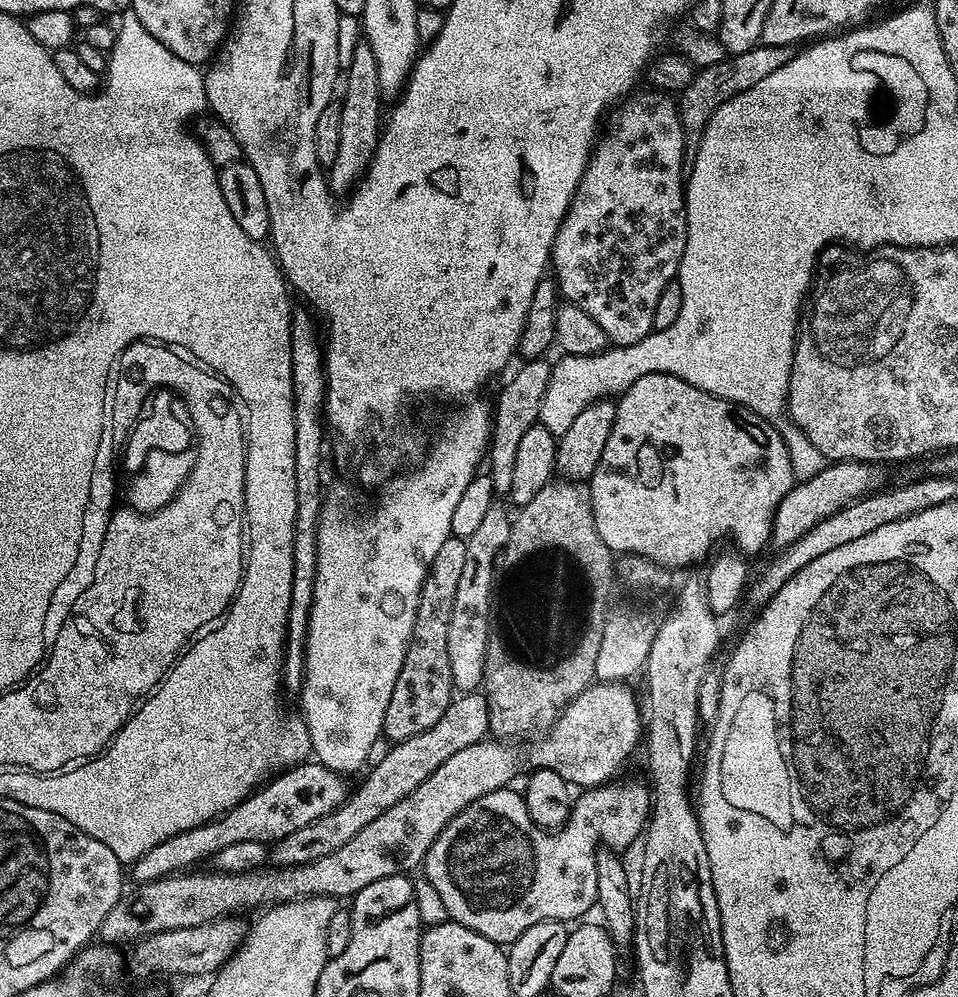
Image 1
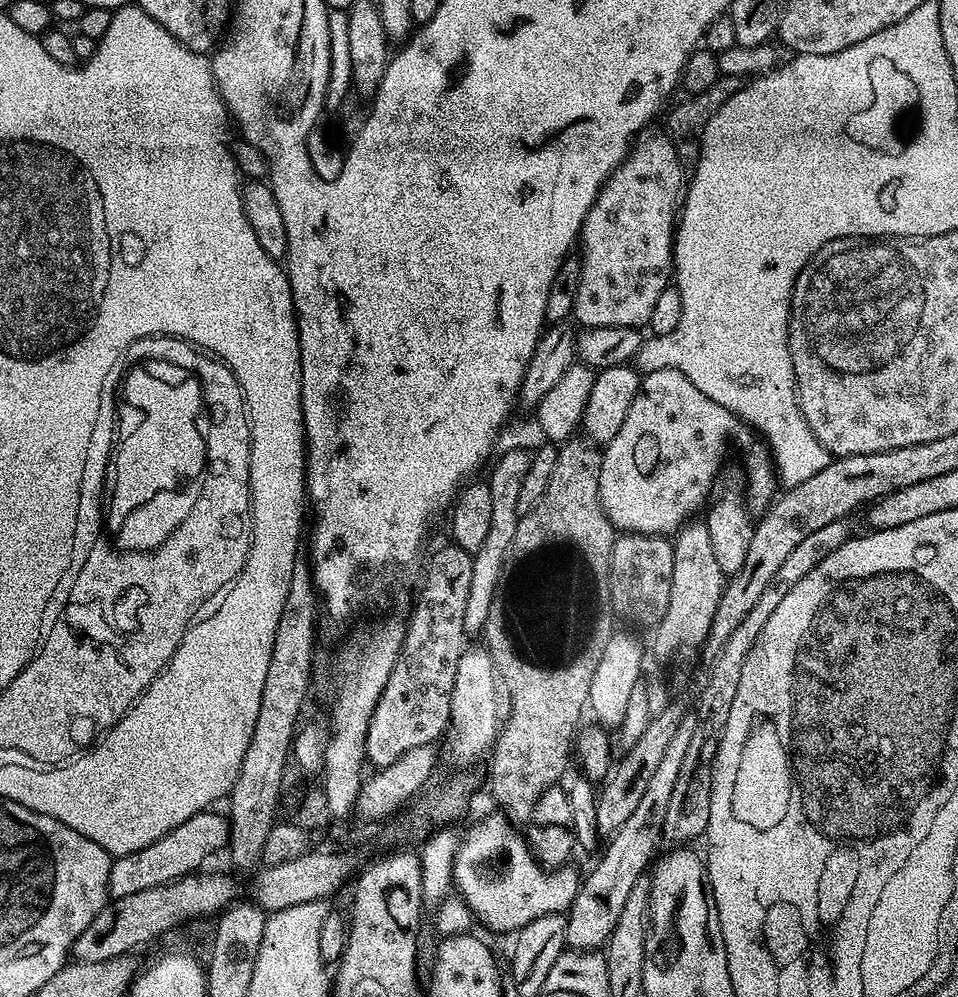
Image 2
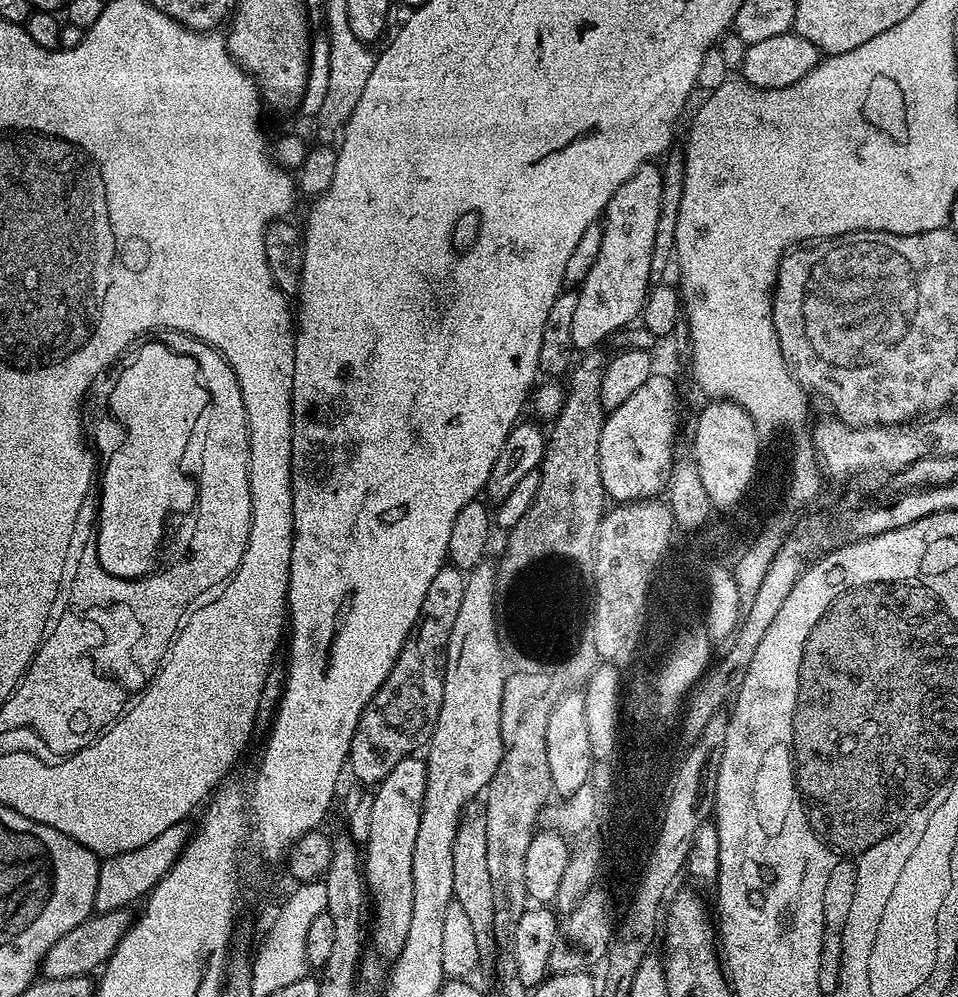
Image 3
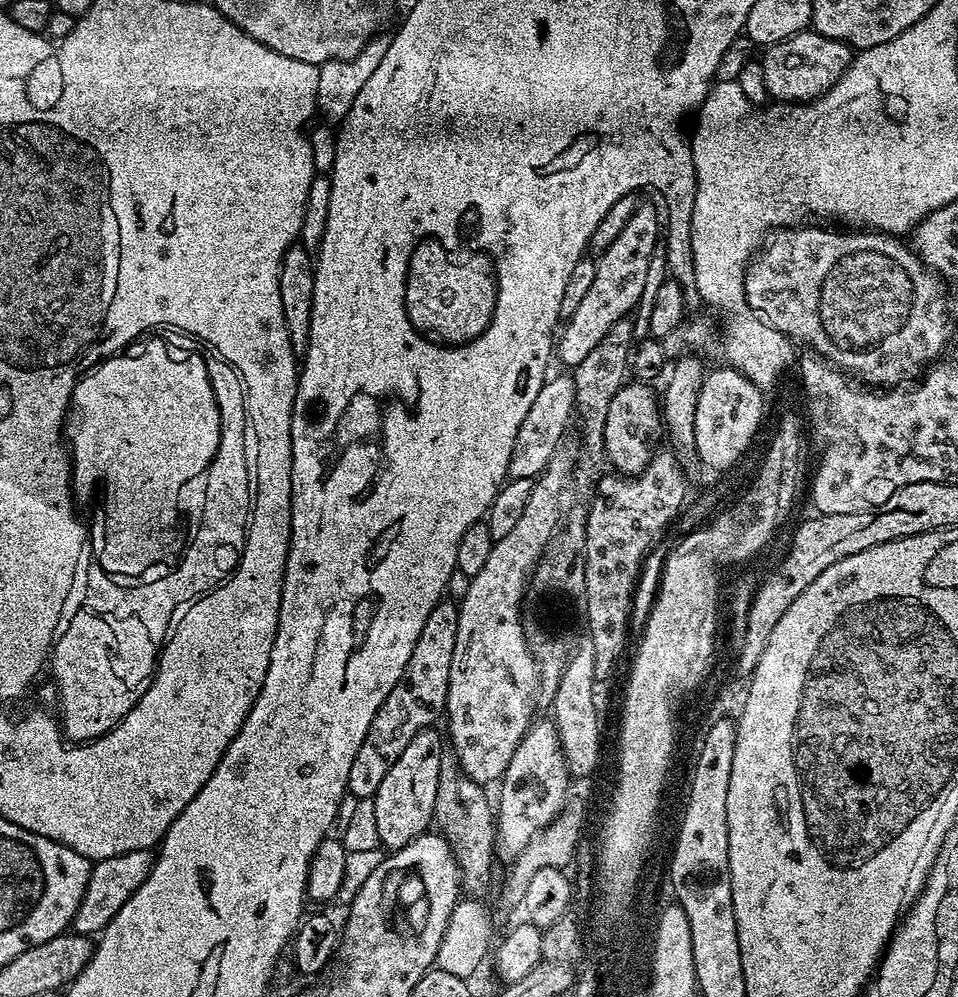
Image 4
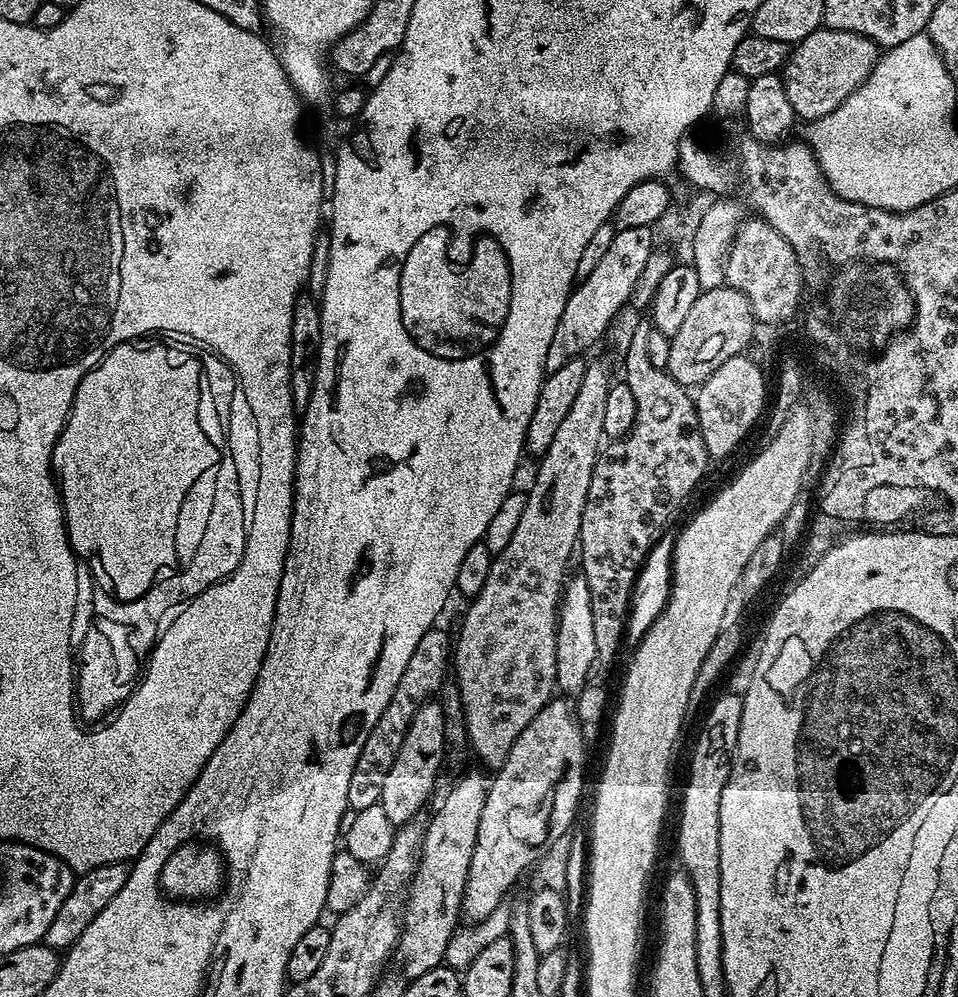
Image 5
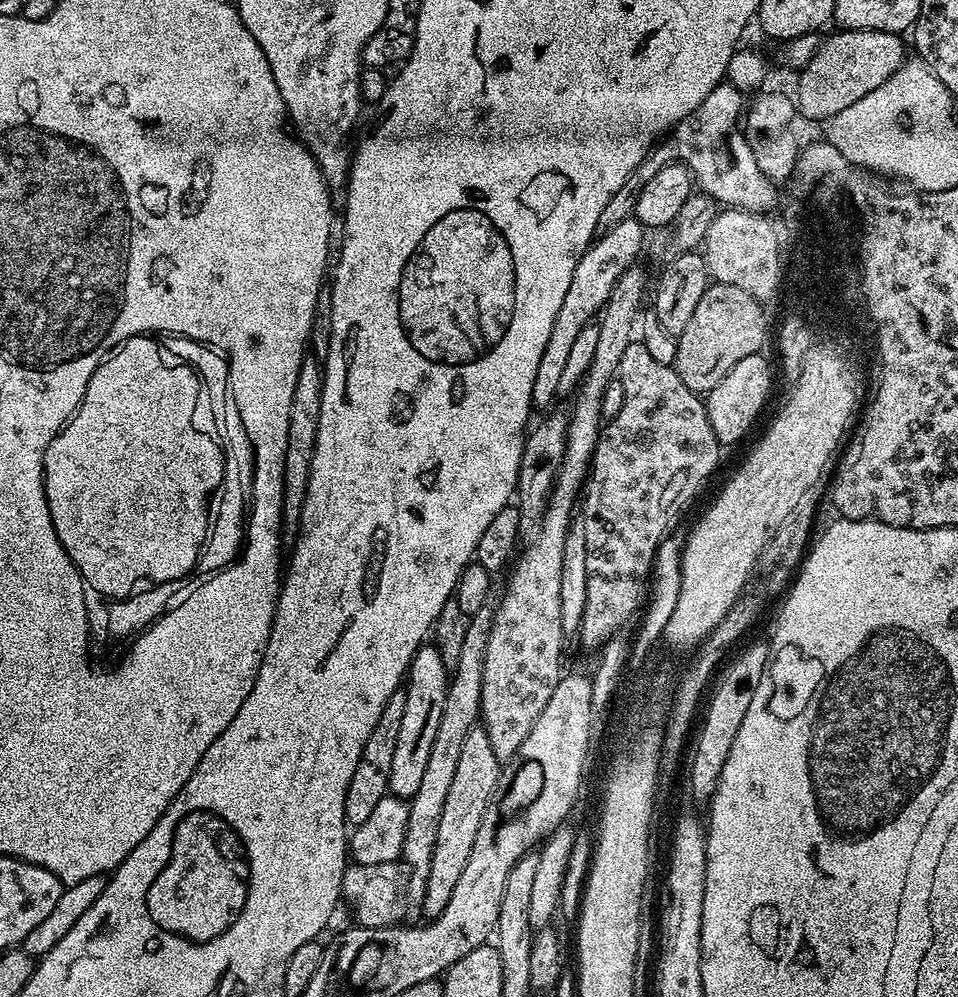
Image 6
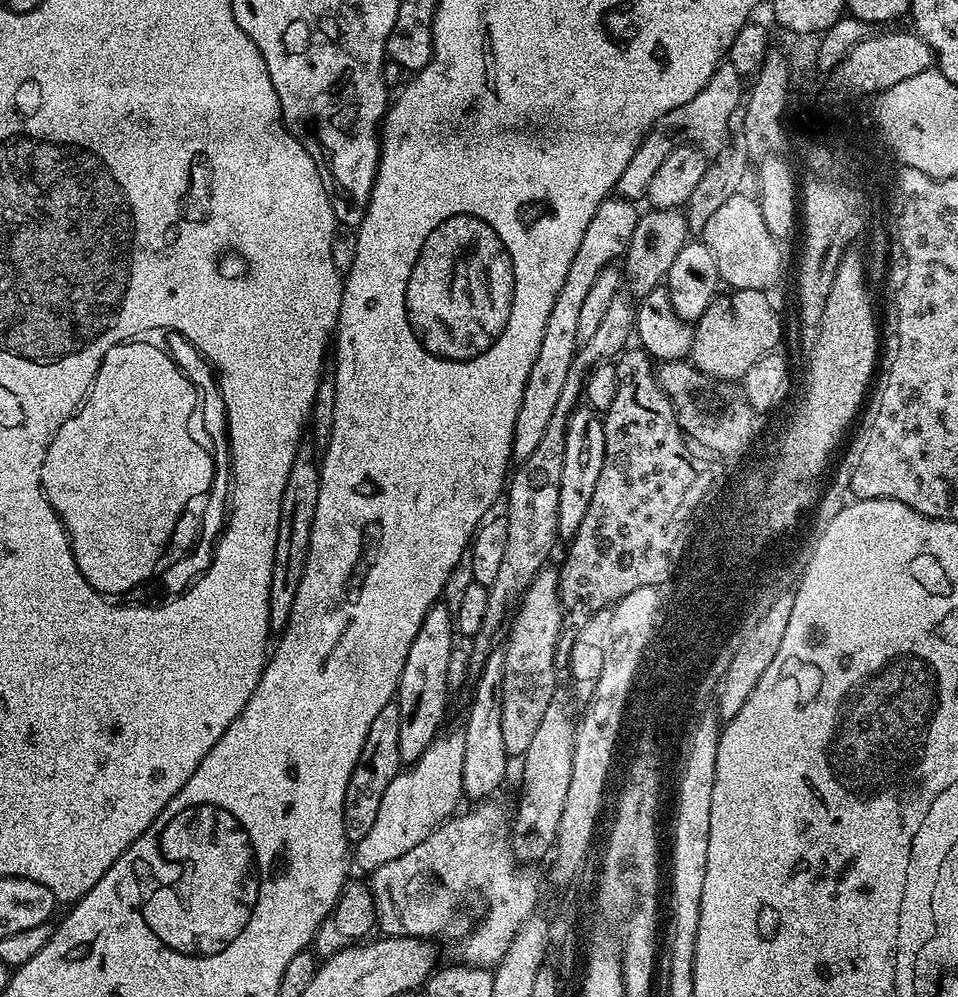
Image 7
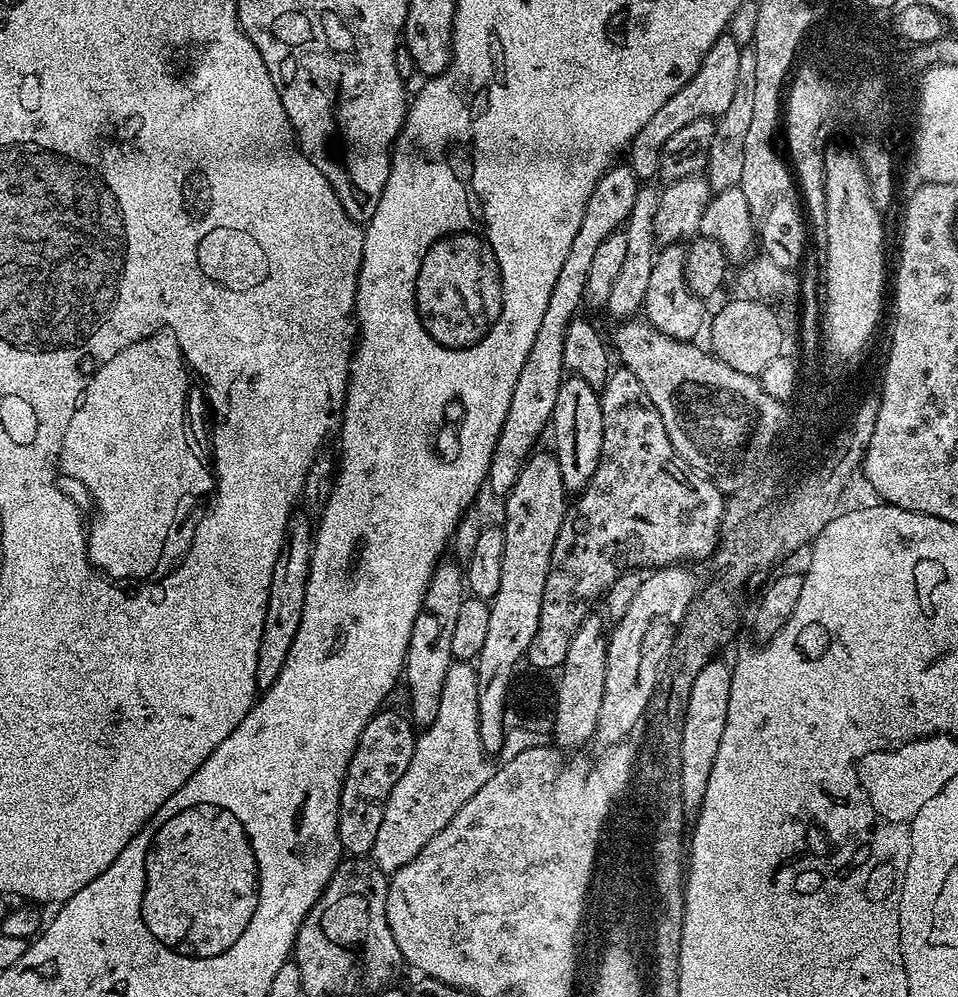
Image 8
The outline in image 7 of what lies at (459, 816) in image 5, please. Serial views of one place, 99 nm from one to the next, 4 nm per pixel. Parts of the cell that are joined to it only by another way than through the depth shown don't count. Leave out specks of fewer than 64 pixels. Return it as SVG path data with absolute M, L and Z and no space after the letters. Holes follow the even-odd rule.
M493 650L484 667L479 669L480 681L476 684L476 693L472 696L472 705L468 708L468 717L464 720L464 749L462 750L462 786L464 796L472 802L484 802L491 792L500 788L504 775L508 772L510 757L502 739L502 678L504 677L504 653Z

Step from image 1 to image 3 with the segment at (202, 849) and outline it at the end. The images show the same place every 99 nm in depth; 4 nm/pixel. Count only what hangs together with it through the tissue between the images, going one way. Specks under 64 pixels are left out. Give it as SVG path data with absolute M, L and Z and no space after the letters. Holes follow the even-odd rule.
M187 823L170 826L154 838L154 842L146 842L146 846L138 846L138 850L126 850L126 854L109 856L98 870L98 886L94 890L94 909L97 913L119 912L127 909L127 904L143 901L152 889L158 886L160 879L174 867L184 853L190 839Z

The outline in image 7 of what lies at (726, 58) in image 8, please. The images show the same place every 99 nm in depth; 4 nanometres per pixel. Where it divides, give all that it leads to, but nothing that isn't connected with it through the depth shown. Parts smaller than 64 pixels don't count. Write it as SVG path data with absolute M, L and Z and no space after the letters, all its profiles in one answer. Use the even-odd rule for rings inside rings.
M725 62L718 70L714 70L710 82L706 82L706 86L702 86L702 90L698 90L698 94L694 94L690 102L670 110L661 120L657 120L645 132L644 139L634 150L630 162L626 162L626 170L622 170L622 178L618 178L616 183L615 195L633 202L643 201L650 178L654 178L654 170L658 170L658 166L666 162L666 154L677 148L678 140L680 144L691 144L693 148L698 148L705 154L723 153L729 147L728 123L731 122L736 107L738 107L737 112L741 107L742 97L746 92L746 84L740 80L743 80L740 71ZM676 136L680 138L676 140Z

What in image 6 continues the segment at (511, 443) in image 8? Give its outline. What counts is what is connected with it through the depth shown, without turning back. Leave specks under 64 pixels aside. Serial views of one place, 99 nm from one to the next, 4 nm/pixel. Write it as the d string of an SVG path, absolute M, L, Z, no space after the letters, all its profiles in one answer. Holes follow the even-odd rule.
M633 218L618 222L614 230L597 235L592 245L582 254L578 266L574 266L574 278L570 278L570 290L566 290L566 298L558 310L558 318L554 318L554 326L550 326L550 338L546 341L546 350L542 350L538 371L534 373L532 403L537 409L547 409L547 404L552 399L557 399L560 394L558 381L562 369L566 367L566 357L570 355L574 338L578 338L578 330L582 330L582 326L603 309L618 278L622 278L624 271L639 261L636 259L642 256L645 248L646 229Z

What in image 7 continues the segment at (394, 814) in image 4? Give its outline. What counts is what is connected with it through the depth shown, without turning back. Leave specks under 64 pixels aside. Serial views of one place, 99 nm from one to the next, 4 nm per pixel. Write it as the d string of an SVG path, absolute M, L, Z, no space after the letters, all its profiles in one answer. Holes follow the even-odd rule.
M437 602L422 618L414 642L410 642L410 654L406 654L406 666L402 666L398 703L400 721L398 722L398 754L405 765L415 764L436 737L441 735L440 723L444 720L444 711L448 708L448 671L450 654L454 647L454 616L443 602Z

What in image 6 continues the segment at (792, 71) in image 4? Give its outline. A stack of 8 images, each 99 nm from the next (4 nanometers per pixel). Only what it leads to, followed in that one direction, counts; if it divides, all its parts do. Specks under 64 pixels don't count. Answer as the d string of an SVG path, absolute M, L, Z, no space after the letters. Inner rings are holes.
M841 29L836 31L837 33L828 37L827 36L821 41L821 44L815 52L814 57L812 57L810 63L801 69L799 73L799 83L796 90L796 94L799 94L800 100L798 98L798 112L799 115L802 115L808 120L814 120L816 122L827 122L832 119L834 114L841 113L842 110L847 108L847 106L852 106L854 102L858 102L860 98L864 98L866 94L870 94L871 90L876 90L878 86L882 84L882 82L886 82L886 79L890 78L890 76L899 70L901 65L904 63L906 59L906 53L904 53L904 44L901 40L903 40L897 33L888 32L888 31L862 31L860 29Z

